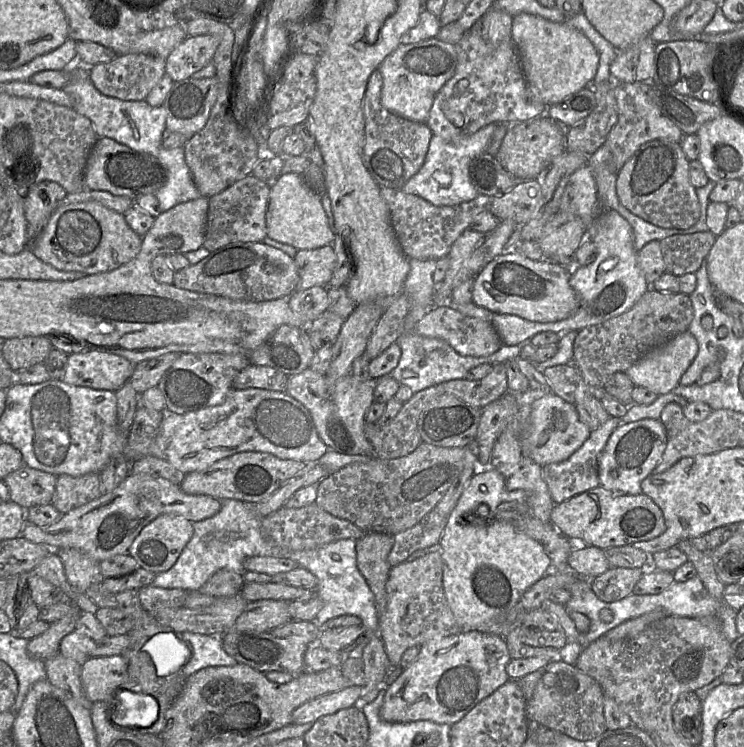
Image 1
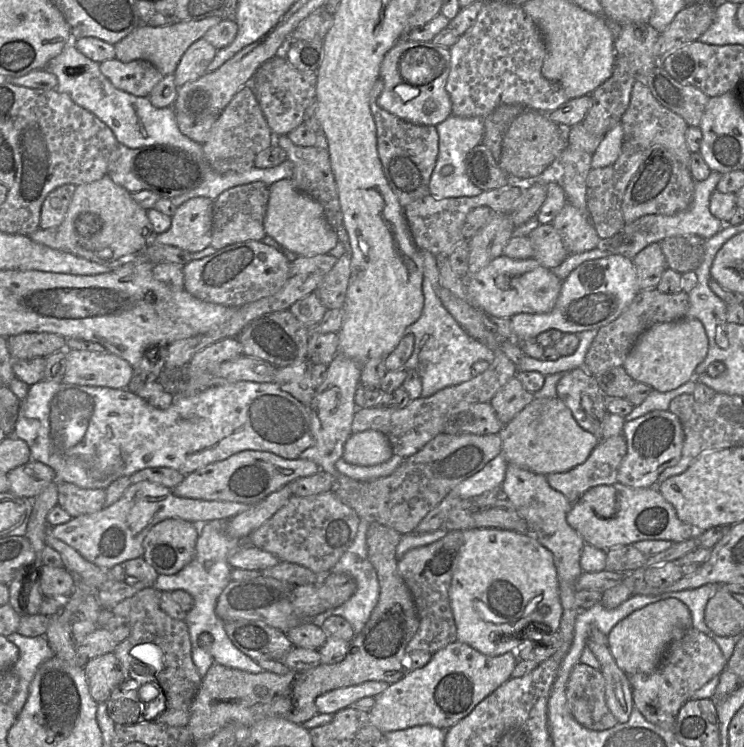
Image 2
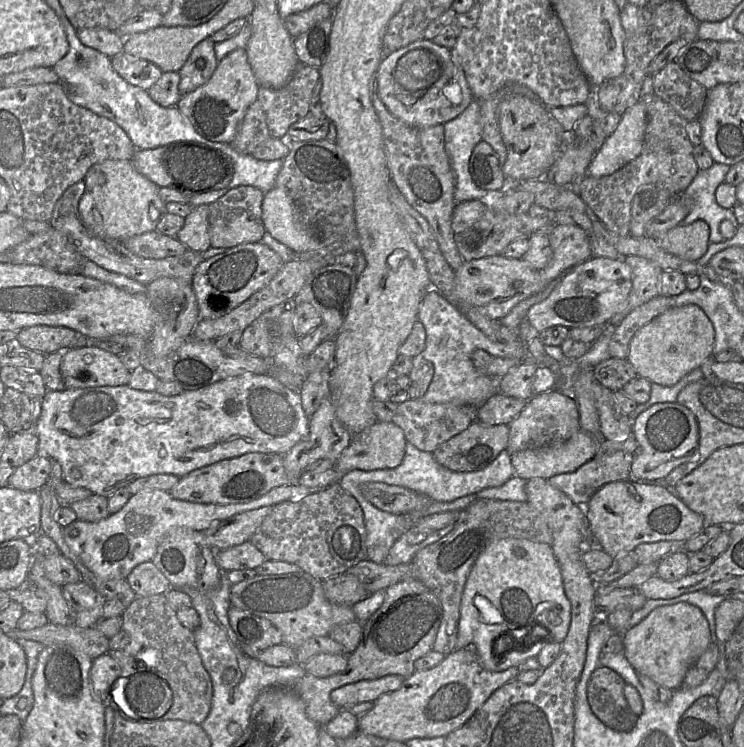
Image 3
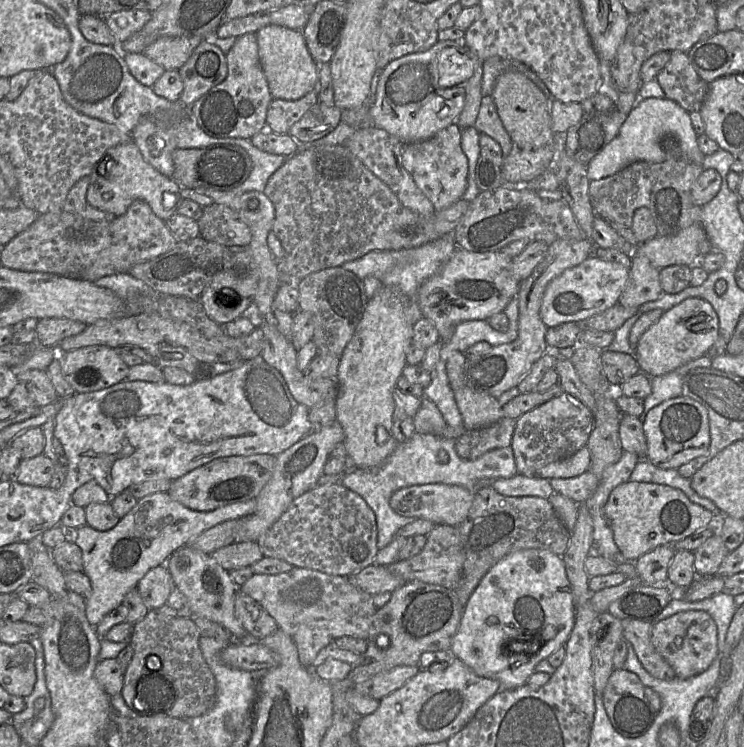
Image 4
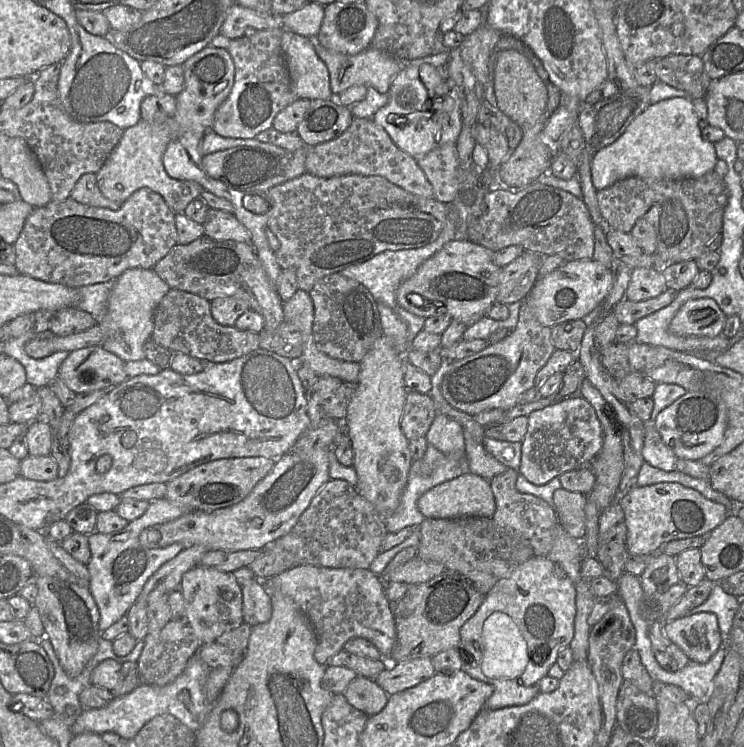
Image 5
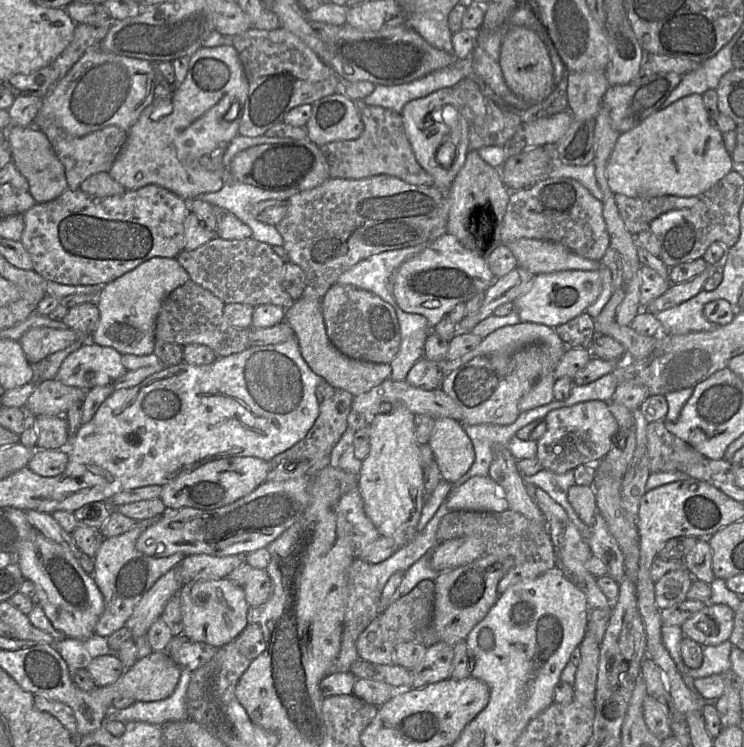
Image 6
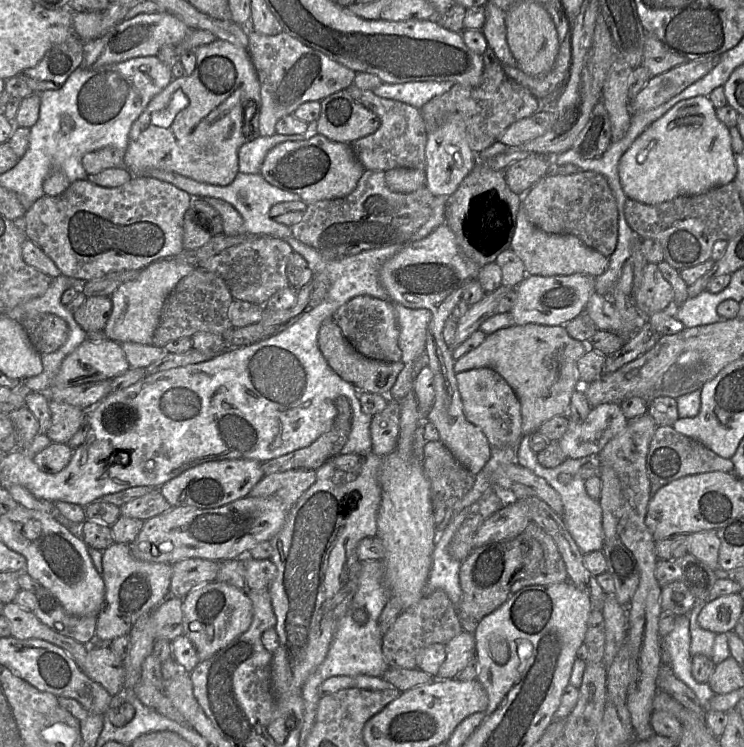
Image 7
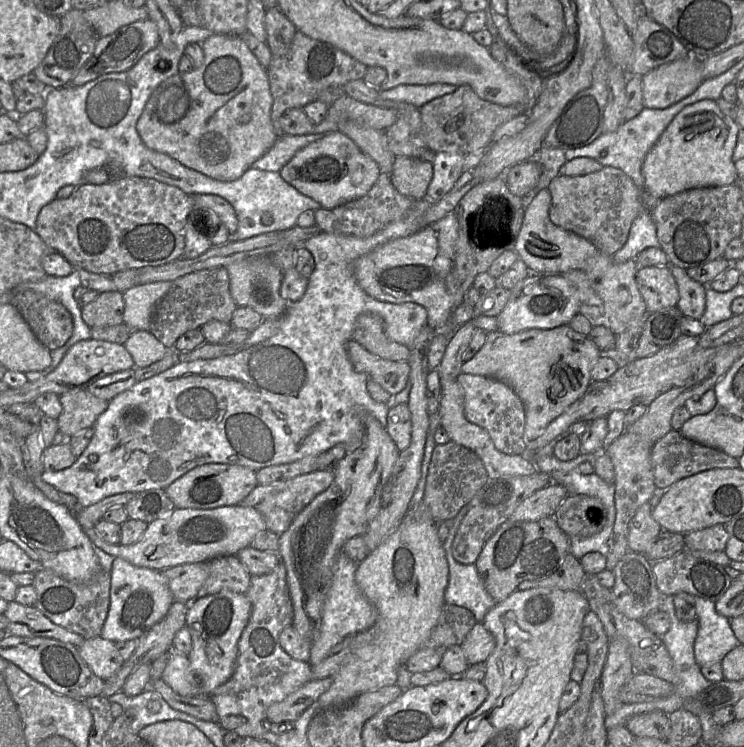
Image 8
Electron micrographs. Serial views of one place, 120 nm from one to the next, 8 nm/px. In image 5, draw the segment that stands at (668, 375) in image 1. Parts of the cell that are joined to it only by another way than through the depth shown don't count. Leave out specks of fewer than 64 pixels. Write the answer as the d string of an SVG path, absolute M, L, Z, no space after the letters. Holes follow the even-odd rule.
M712 298L688 300L669 324L669 330L680 336L716 337L726 323L727 316Z

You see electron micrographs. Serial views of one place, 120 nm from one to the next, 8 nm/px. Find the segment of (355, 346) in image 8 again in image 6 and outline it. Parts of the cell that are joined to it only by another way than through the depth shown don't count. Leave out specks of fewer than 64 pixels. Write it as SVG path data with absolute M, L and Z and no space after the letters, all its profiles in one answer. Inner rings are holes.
M300 298L285 312L285 322L294 331L301 356L310 369L334 388L349 391L352 395L368 392L391 375L389 363L373 363L350 358L342 354L329 340L321 310L321 300Z

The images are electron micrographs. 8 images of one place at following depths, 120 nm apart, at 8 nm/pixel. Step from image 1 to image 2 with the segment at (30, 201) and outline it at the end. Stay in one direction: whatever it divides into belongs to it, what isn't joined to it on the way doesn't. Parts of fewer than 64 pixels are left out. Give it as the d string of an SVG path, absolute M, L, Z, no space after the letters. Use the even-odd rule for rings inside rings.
M65 184L47 195L41 207L39 228L56 228L63 222L75 189L73 184Z

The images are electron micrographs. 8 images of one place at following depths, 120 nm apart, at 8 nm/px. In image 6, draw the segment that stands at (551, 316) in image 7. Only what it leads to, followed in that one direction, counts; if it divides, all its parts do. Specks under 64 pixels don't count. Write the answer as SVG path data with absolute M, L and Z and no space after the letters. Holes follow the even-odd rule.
M566 270L535 275L529 289L516 301L521 322L531 322L556 328L577 317L595 302L602 289L599 270Z

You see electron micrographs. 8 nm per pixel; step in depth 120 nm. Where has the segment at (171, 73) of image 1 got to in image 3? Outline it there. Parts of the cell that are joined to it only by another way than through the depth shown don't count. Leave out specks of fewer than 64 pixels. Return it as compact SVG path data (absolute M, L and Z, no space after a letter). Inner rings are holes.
M208 37L199 42L191 51L185 64L179 70L181 95L204 85L213 75L218 65L214 44L213 40Z

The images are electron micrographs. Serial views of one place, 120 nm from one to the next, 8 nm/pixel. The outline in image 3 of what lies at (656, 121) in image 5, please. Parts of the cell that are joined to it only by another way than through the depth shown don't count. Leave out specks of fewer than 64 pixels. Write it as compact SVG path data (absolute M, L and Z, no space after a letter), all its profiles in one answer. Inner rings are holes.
M639 100L622 114L618 127L606 138L591 161L587 175L611 175L638 157L642 151L647 122L646 106Z

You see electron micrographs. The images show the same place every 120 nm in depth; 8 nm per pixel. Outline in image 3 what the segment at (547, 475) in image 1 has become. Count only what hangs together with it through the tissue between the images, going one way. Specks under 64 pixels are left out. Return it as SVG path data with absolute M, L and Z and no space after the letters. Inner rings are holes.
M621 451L595 455L576 471L552 476L548 483L563 492L575 505L584 507L603 485L628 480L633 455Z

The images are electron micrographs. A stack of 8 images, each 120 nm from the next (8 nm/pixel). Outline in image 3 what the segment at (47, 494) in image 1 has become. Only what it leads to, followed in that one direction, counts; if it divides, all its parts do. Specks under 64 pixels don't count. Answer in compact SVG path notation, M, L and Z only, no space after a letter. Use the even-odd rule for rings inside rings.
M36 455L14 470L9 479L9 486L25 492L39 491L47 482L50 472L50 459Z

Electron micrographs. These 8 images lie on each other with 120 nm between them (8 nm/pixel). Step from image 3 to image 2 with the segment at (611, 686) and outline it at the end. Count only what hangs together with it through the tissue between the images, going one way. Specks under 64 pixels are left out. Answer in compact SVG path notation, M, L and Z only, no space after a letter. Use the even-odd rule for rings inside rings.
M576 664L566 684L566 700L573 718L592 731L604 731L618 724L605 700L605 680L600 670Z

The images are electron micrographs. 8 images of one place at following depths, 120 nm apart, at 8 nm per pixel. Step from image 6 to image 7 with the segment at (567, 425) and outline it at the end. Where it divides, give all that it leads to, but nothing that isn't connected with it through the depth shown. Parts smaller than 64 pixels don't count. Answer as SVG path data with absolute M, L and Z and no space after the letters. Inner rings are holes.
M620 404L593 407L582 423L569 419L567 431L558 441L567 459L597 456L628 424Z

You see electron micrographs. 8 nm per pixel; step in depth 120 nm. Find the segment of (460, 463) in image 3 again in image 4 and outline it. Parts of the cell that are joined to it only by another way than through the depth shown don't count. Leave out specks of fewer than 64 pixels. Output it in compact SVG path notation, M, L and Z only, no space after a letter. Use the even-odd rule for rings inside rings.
M503 418L491 425L466 431L456 440L458 456L475 460L486 452L511 445L516 420Z

